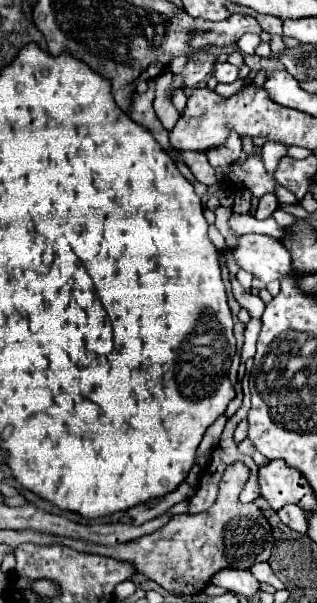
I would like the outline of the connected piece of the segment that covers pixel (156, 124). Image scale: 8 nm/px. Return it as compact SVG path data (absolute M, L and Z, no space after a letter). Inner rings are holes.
M146 90L144 94L134 94L134 102L130 104L128 116L134 122L138 122L144 128L148 128L162 148L172 148L170 142L168 142L168 132L164 130L164 126L160 124L158 116L154 114L152 102L154 102L154 90Z

